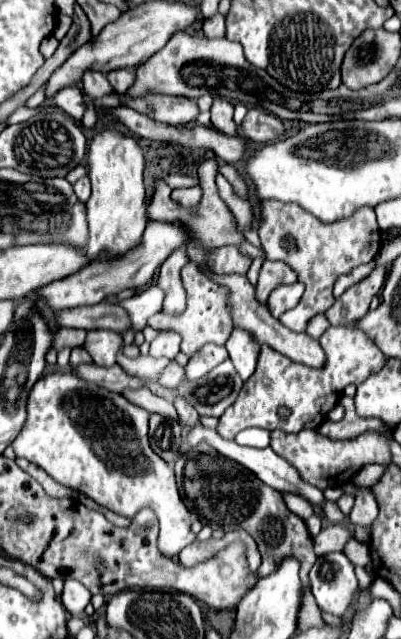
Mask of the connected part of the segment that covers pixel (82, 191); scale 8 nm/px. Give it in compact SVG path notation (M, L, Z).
M88 176L80 178L80 180L74 184L74 192L76 192L76 196L78 196L80 202L86 202L86 200L90 198L90 178L88 178Z

